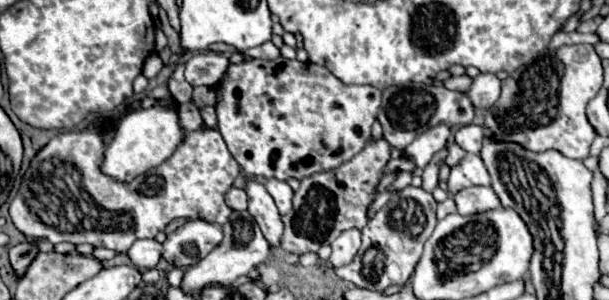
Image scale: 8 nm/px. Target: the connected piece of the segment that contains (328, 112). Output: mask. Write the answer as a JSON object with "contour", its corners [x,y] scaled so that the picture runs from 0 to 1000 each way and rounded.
{"contour":[[[455,190],[448,203],[409,197],[392,217],[376,217],[363,277],[356,330],[360,443],[366,450],[373,497],[392,537],[406,583],[461,597],[498,597],[514,577],[553,563],[563,537],[573,537],[609,457],[609,417],[619,397],[626,350],[626,303],[609,283],[567,283],[537,223],[517,210],[494,210]]]}

